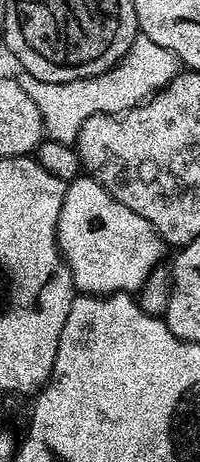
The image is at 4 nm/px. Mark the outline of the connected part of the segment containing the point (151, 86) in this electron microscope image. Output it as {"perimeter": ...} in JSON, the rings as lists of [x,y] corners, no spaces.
{"perimeter":[[[137,34],[130,49],[108,71],[94,77],[86,77],[78,81],[55,83],[54,81],[38,81],[38,77],[24,73],[19,76],[22,89],[26,89],[26,97],[34,101],[38,113],[44,122],[44,134],[47,138],[59,143],[75,144],[80,126],[95,115],[122,113],[131,107],[137,107],[146,99],[151,99],[161,91],[175,75],[179,75],[182,64],[170,49],[162,49],[150,37]]]}

